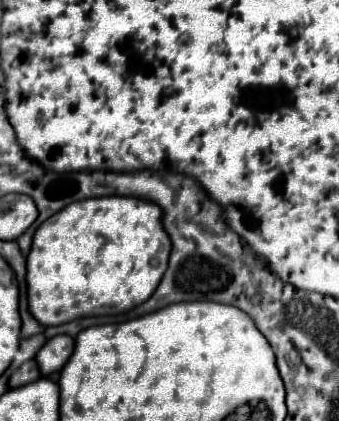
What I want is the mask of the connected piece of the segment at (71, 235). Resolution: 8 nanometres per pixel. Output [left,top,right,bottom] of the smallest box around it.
[28,197,170,325]

